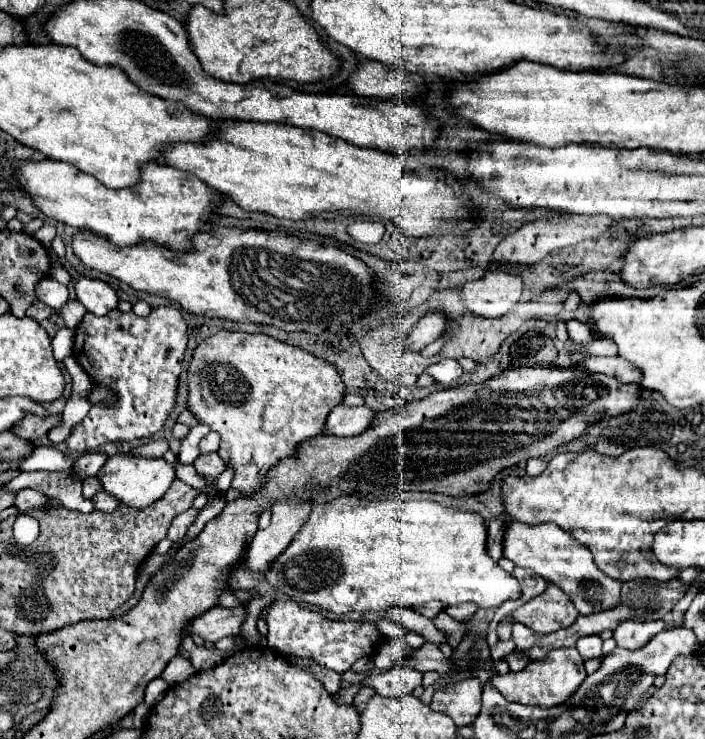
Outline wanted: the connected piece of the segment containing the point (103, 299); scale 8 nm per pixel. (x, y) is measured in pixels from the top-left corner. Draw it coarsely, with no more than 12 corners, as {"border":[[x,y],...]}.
{"border":[[59,263],[75,279],[78,301],[94,315],[116,309],[116,291],[100,281],[86,279]]}

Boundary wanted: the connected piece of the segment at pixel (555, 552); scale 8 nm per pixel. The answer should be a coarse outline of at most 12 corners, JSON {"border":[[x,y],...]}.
{"border":[[508,523],[504,557],[570,595],[582,615],[622,583],[554,523]]}

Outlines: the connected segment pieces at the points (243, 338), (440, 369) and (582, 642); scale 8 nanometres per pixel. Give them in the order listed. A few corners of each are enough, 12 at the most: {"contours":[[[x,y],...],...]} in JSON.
{"contours":[[[218,331],[188,409],[234,489],[324,431],[336,367],[270,335]],[[440,359],[428,373],[442,385],[462,375],[456,359]],[[580,637],[576,649],[584,659],[602,657],[602,639]]]}

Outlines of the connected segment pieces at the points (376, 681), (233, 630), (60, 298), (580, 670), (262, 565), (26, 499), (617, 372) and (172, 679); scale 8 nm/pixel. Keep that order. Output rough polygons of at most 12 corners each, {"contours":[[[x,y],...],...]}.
{"contours":[[[412,667],[372,673],[372,685],[382,697],[406,697],[422,683]],[[244,605],[208,609],[188,625],[204,641],[236,637],[246,621]],[[48,277],[38,283],[38,301],[60,309],[68,287]],[[574,647],[494,675],[510,703],[550,709],[584,681]],[[276,503],[240,565],[264,575],[306,523],[310,503]],[[18,491],[14,505],[26,509],[48,509],[44,493]],[[588,357],[580,369],[604,373],[622,383],[640,383],[636,371],[620,357]],[[182,655],[168,663],[162,679],[168,685],[182,683],[196,669]]]}

